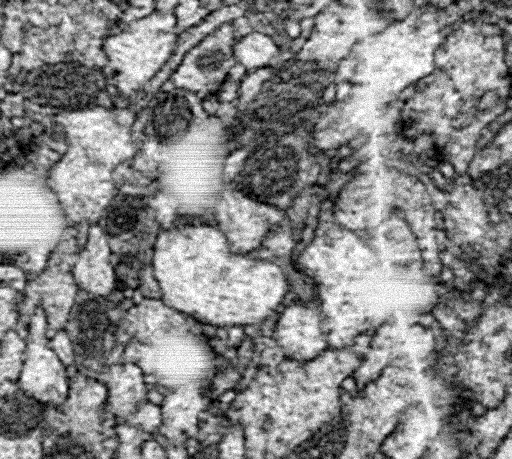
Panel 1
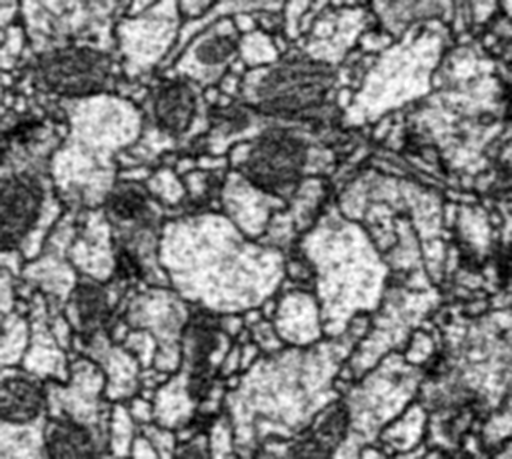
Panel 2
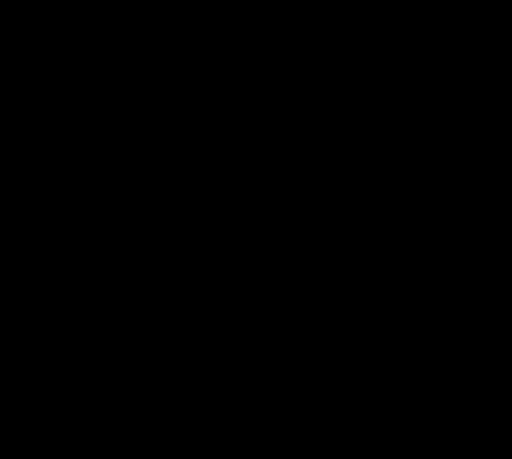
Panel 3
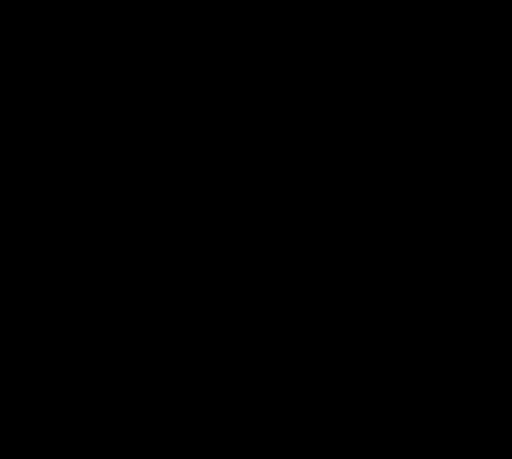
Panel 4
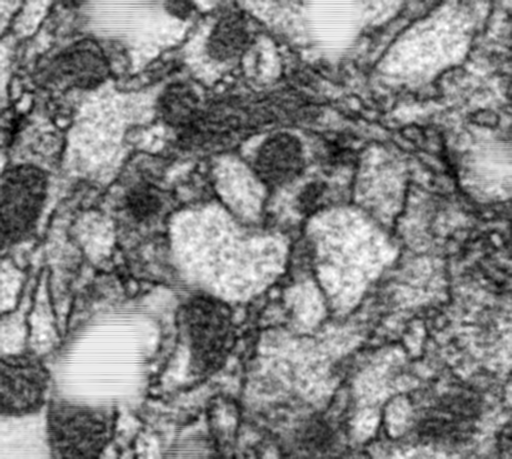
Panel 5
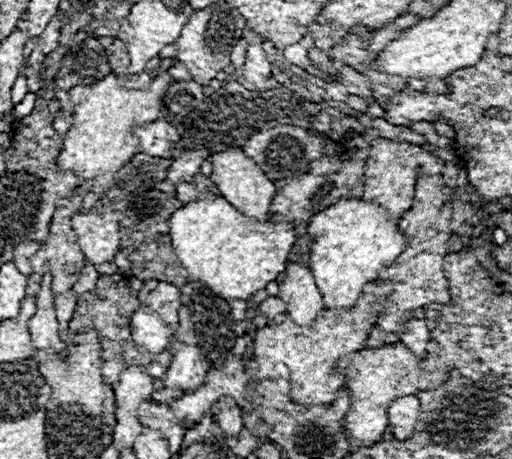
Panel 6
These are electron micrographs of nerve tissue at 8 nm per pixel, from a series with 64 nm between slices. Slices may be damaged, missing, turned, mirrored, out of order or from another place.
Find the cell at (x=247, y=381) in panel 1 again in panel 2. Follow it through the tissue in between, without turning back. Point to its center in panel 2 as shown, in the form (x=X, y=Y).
(x=249, y=352)

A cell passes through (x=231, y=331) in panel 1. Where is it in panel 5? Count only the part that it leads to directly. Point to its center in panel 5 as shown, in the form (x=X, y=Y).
(x=239, y=314)

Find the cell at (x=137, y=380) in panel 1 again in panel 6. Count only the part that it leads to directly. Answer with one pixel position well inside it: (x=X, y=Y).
(x=110, y=307)

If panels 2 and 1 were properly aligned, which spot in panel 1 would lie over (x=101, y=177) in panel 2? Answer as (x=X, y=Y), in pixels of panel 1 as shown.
(x=104, y=189)

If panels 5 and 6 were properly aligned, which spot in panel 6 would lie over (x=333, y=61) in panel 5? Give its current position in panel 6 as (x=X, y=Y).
(x=319, y=59)

